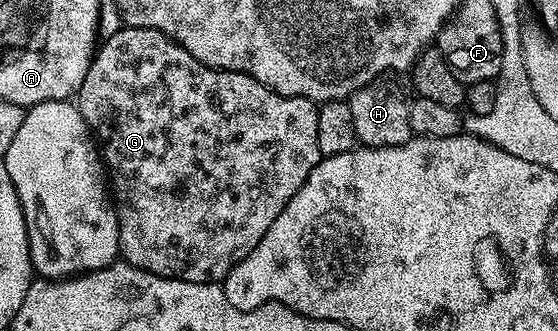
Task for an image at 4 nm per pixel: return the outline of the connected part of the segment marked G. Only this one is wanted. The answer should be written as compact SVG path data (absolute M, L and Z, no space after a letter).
M124 27L116 31L112 37L106 38L98 46L91 59L91 66L81 83L77 94L77 104L85 119L87 128L97 138L102 160L109 170L109 189L113 194L113 208L119 216L119 251L122 260L128 265L149 271L158 277L172 277L178 281L209 284L226 282L229 271L261 239L265 239L265 231L273 227L273 219L285 211L285 203L297 195L297 191L309 179L309 171L317 167L321 159L317 147L317 115L319 105L304 97L286 97L267 89L257 79L244 73L231 73L227 69L214 69L189 55L185 47L181 47L172 37L166 37L156 29L133 29Z

